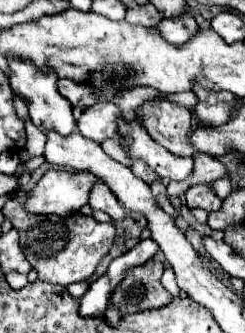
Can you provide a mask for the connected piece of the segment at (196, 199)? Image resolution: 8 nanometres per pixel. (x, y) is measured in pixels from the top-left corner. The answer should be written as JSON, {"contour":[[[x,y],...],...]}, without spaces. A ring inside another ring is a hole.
{"contour":[[[194,185],[186,191],[186,205],[188,209],[200,207],[204,211],[218,211],[222,207],[222,201],[208,185]]]}

